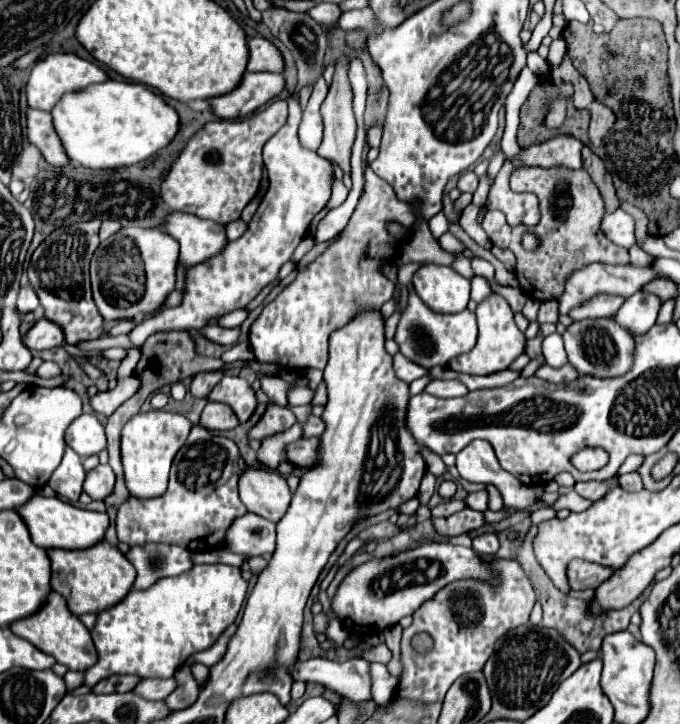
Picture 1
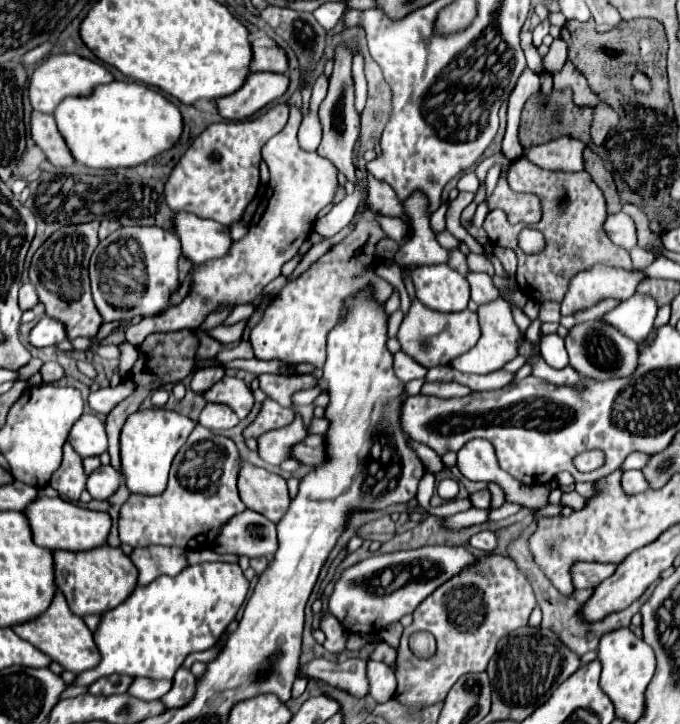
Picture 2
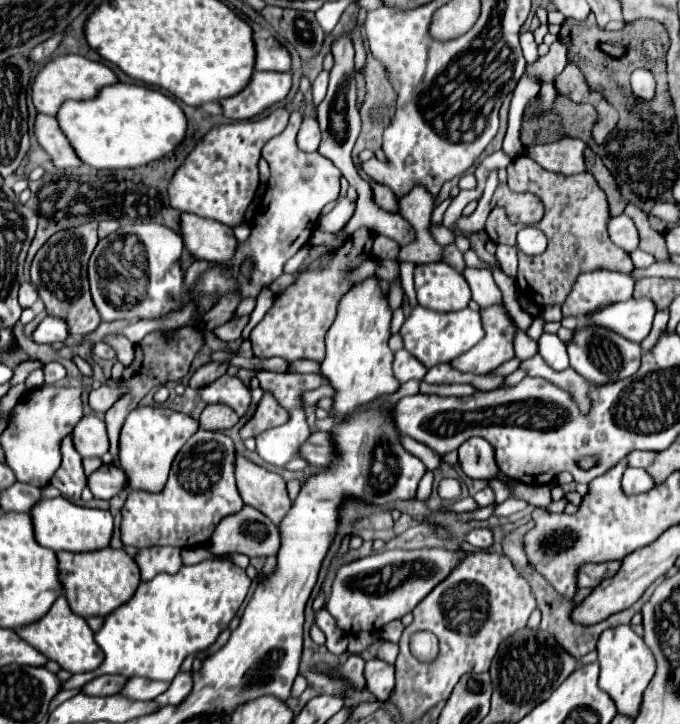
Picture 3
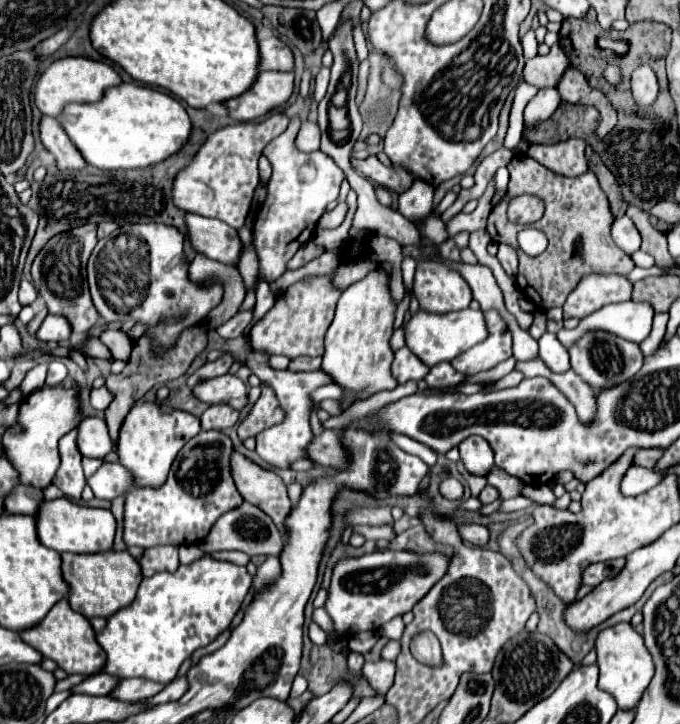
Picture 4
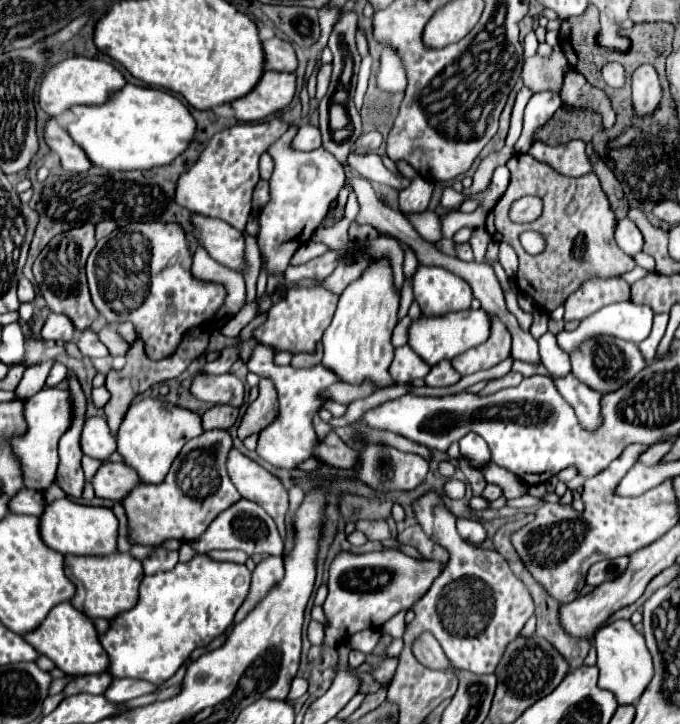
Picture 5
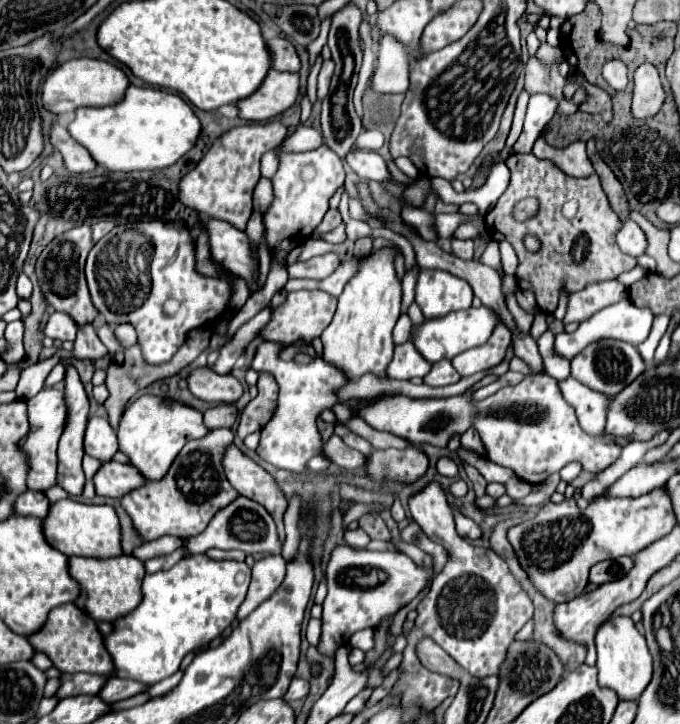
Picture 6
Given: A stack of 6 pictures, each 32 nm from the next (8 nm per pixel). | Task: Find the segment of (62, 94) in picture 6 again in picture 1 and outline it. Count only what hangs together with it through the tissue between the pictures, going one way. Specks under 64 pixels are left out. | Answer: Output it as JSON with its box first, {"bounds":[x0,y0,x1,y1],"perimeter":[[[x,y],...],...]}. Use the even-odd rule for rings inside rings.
{"bounds":[26,52,108,112],"perimeter":[[[52,52],[52,54],[46,54],[44,58],[40,58],[30,70],[30,76],[28,76],[28,82],[26,82],[28,106],[50,112],[54,108],[54,104],[60,100],[62,94],[72,92],[72,90],[84,90],[90,84],[98,84],[98,82],[106,82],[106,80],[108,80],[108,76],[98,64],[82,60],[74,54]]]}

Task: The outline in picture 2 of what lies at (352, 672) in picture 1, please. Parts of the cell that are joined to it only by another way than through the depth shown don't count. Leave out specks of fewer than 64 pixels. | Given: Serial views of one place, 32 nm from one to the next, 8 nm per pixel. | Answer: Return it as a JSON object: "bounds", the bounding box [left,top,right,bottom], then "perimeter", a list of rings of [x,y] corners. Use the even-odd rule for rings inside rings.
{"bounds":[298,658,368,698],"perimeter":[[[314,658],[298,668],[298,676],[306,680],[322,680],[354,698],[368,696],[366,660],[360,658],[348,658],[346,662],[324,662],[324,658]]]}

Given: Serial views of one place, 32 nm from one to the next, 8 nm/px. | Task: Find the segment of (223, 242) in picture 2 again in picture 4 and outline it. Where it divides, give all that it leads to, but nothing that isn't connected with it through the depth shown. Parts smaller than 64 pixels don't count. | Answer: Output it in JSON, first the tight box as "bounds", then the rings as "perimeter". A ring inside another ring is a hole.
{"bounds":[184,214,242,266],"perimeter":[[[186,214],[184,218],[188,230],[186,236],[198,254],[204,254],[206,258],[228,266],[234,266],[238,262],[242,242],[234,228],[220,220],[204,218],[198,214]]]}

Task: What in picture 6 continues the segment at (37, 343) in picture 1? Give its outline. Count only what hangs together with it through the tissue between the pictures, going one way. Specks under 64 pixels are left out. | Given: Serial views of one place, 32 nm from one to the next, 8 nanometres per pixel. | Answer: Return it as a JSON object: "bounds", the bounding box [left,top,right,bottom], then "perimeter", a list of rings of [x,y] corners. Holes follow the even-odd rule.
{"bounds":[44,312,76,340],"perimeter":[[[54,312],[48,318],[48,324],[44,328],[44,336],[52,340],[74,340],[76,338],[76,322],[70,316],[64,316],[62,312]]]}

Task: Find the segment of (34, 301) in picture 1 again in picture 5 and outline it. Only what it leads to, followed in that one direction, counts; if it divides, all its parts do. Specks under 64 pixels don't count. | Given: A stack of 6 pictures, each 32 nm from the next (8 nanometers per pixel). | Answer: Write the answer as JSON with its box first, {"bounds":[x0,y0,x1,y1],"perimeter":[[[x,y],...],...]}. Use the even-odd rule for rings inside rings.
{"bounds":[18,278,36,302],"perimeter":[[[22,278],[22,280],[18,282],[18,298],[20,298],[20,302],[32,302],[34,296],[36,296],[34,286],[30,284],[30,280]]]}

